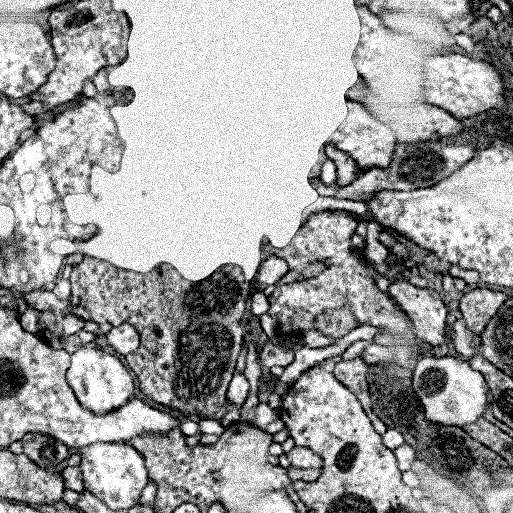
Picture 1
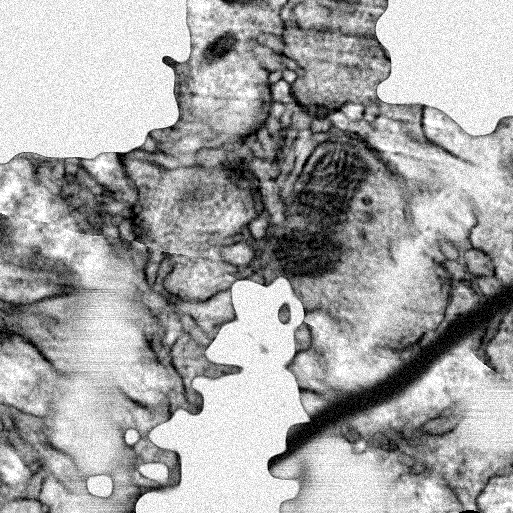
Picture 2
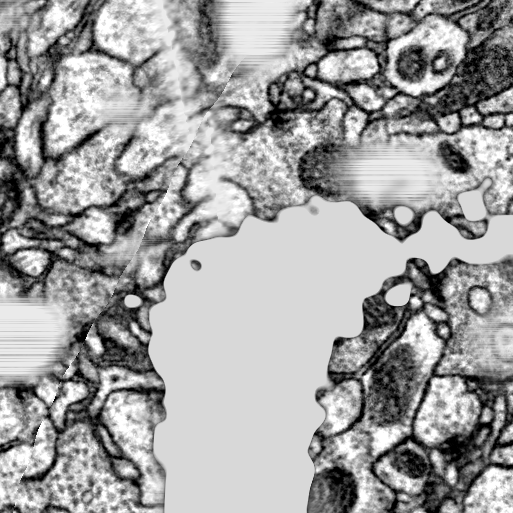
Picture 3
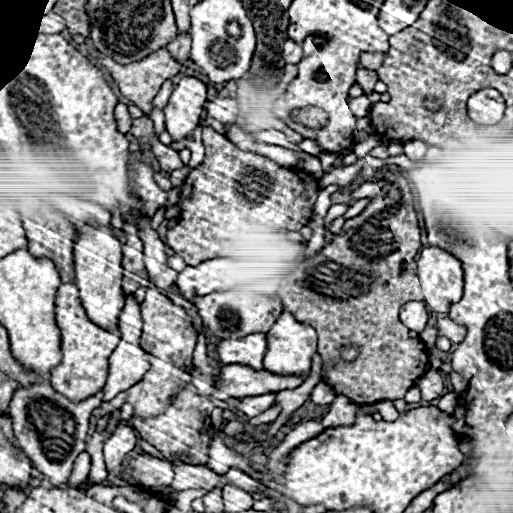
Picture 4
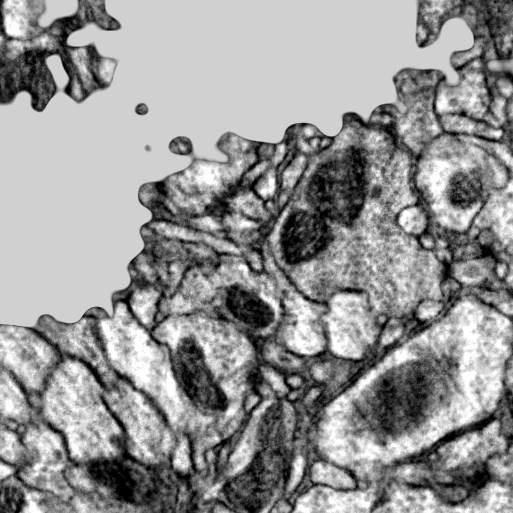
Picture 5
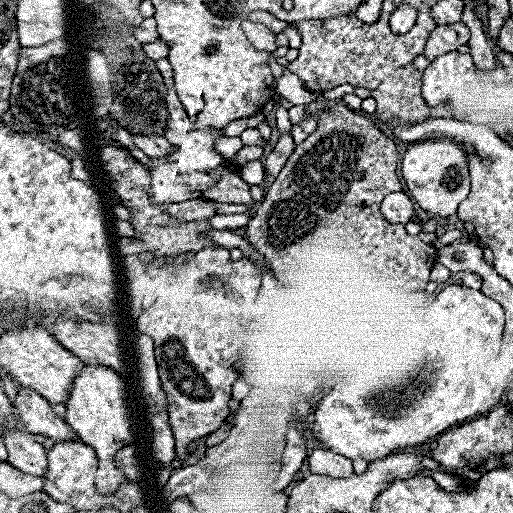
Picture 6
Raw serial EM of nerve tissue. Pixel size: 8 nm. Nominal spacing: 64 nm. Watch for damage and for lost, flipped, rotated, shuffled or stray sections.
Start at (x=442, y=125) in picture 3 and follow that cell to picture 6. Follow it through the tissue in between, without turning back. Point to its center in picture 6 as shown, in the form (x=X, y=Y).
(x=156, y=52)

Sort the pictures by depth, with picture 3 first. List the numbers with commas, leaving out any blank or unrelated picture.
3, 4, 2, 1, 6, 5

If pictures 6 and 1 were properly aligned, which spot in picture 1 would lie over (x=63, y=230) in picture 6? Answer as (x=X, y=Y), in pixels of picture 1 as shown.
(x=459, y=220)

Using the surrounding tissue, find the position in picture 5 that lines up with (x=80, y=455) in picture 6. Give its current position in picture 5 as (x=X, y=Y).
(x=50, y=443)

